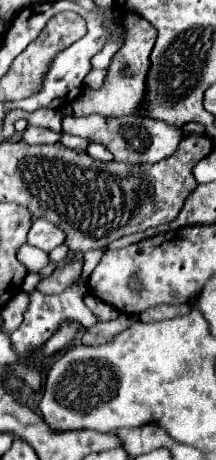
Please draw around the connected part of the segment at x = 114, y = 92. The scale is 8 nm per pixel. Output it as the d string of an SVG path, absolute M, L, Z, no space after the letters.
M128 16L128 26L130 26L128 40L114 54L114 58L108 66L104 84L98 90L82 90L82 94L72 102L72 110L76 112L76 116L100 114L104 118L112 118L112 116L126 116L126 114L136 112L136 108L140 104L140 96L144 94L144 74L148 72L148 64L150 64L148 56L156 42L156 30L152 28L152 24L148 24L140 16L138 18Z

